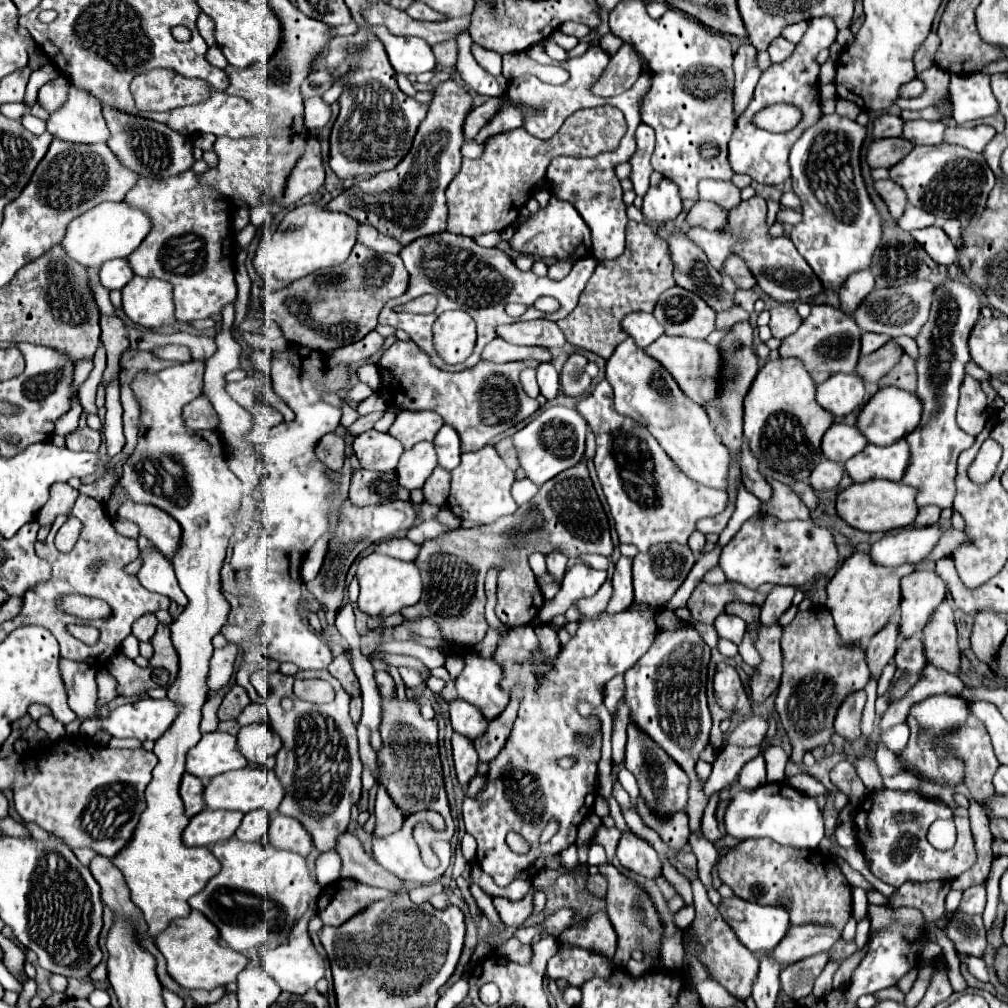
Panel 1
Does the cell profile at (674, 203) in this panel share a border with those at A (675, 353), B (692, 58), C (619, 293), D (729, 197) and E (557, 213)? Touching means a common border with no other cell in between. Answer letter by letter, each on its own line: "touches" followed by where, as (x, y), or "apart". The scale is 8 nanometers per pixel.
A: apart
B: touches (676, 184)
C: touches (649, 224)
D: apart
E: apart

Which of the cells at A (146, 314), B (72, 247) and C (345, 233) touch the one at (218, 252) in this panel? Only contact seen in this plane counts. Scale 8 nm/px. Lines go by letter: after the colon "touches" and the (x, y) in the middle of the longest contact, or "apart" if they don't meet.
A: touches (158, 279)
B: touches (148, 218)
C: apart

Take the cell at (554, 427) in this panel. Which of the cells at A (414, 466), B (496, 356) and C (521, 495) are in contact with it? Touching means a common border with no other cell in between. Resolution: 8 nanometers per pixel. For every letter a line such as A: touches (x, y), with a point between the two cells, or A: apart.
A: apart
B: apart
C: touches (531, 481)

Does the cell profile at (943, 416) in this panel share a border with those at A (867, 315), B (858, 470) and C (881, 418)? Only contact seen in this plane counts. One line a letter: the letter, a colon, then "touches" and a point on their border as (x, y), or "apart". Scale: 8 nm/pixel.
A: touches (928, 309)
B: touches (908, 458)
C: touches (920, 415)

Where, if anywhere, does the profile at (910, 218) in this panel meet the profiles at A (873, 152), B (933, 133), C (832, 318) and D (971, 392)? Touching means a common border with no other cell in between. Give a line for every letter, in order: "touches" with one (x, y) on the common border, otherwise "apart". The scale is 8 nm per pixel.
A: apart
B: apart
C: apart
D: apart

